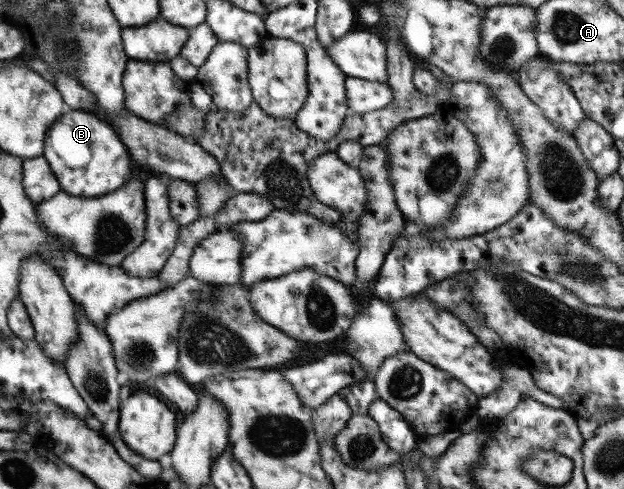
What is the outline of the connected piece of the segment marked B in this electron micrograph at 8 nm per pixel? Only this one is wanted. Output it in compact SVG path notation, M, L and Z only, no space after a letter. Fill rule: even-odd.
M66 108L45 132L42 156L59 182L61 192L77 197L99 197L119 189L131 177L130 155L115 130L86 110Z

